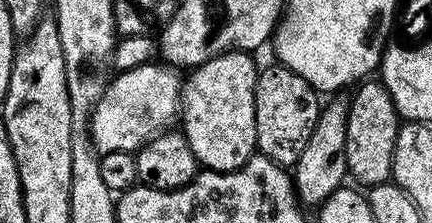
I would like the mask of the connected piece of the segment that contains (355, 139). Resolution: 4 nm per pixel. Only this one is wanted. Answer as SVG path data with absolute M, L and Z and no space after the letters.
M367 80L358 85L359 90L349 104L346 130L346 164L348 175L356 185L372 188L388 183L391 177L392 156L399 133L399 115L382 81Z

